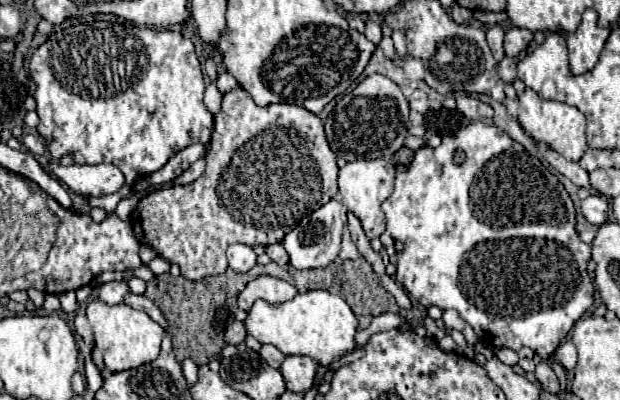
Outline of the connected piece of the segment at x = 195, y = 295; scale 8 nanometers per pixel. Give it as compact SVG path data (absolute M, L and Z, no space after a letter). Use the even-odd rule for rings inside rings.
M227 269L227 273L223 275L195 283L165 273L165 275L155 275L147 283L145 297L151 299L167 319L169 335L173 341L173 353L179 363L183 363L183 359L187 357L193 359L197 365L207 365L211 359L221 359L221 349L225 347L223 331L229 323L235 321L237 295L249 283L243 275L247 273L235 273L233 269Z

